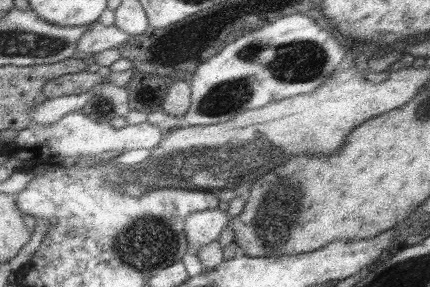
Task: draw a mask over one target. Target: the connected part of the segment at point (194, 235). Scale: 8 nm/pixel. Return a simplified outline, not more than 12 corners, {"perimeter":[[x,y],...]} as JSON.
{"perimeter":[[218,208],[184,218],[186,253],[196,255],[227,228]]}

